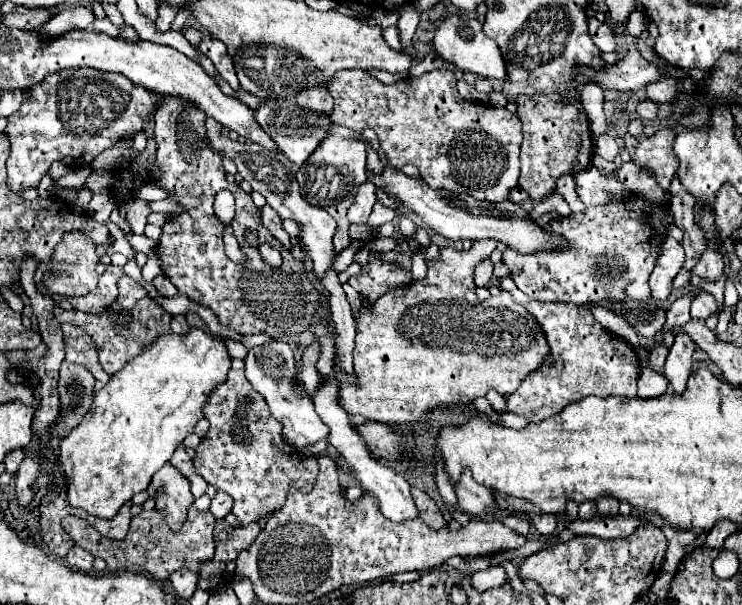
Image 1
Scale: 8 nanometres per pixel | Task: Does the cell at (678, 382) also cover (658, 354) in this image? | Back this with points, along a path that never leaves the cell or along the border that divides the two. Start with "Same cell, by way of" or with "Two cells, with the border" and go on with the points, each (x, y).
Two cells, with the border (663, 373), (663, 367), (665, 367), (665, 361), (667, 361), (667, 355), (669, 355), (670, 348)

